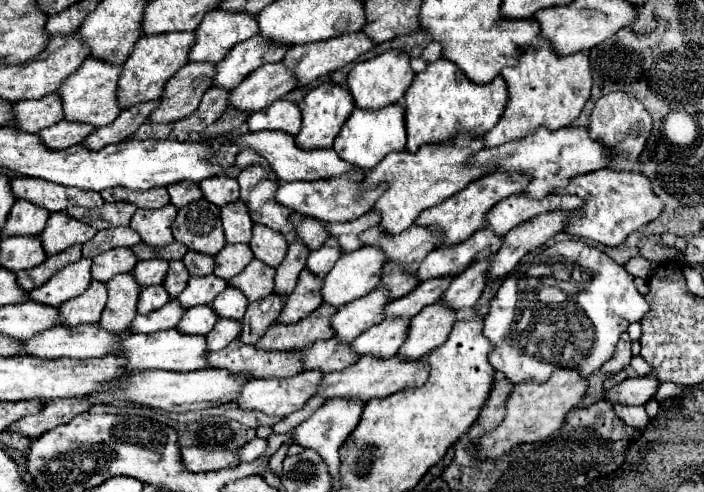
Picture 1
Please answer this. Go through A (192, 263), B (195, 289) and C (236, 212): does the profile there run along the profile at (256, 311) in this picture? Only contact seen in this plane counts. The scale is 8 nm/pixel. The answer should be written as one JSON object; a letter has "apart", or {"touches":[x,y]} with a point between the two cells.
{"A":"apart","B":"apart","C":"apart"}

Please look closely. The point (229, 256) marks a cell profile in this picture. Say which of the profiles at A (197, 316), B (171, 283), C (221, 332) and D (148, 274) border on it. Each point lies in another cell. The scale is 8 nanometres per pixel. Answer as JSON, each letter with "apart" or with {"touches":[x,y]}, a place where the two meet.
{"A":"apart","B":"apart","C":"apart","D":"apart"}

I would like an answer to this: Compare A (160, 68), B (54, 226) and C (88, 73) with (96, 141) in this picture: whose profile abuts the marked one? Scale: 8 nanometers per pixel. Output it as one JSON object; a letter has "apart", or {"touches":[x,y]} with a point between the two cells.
{"A":{"touches":[141,102]},"B":"apart","C":{"touches":[111,122]}}

